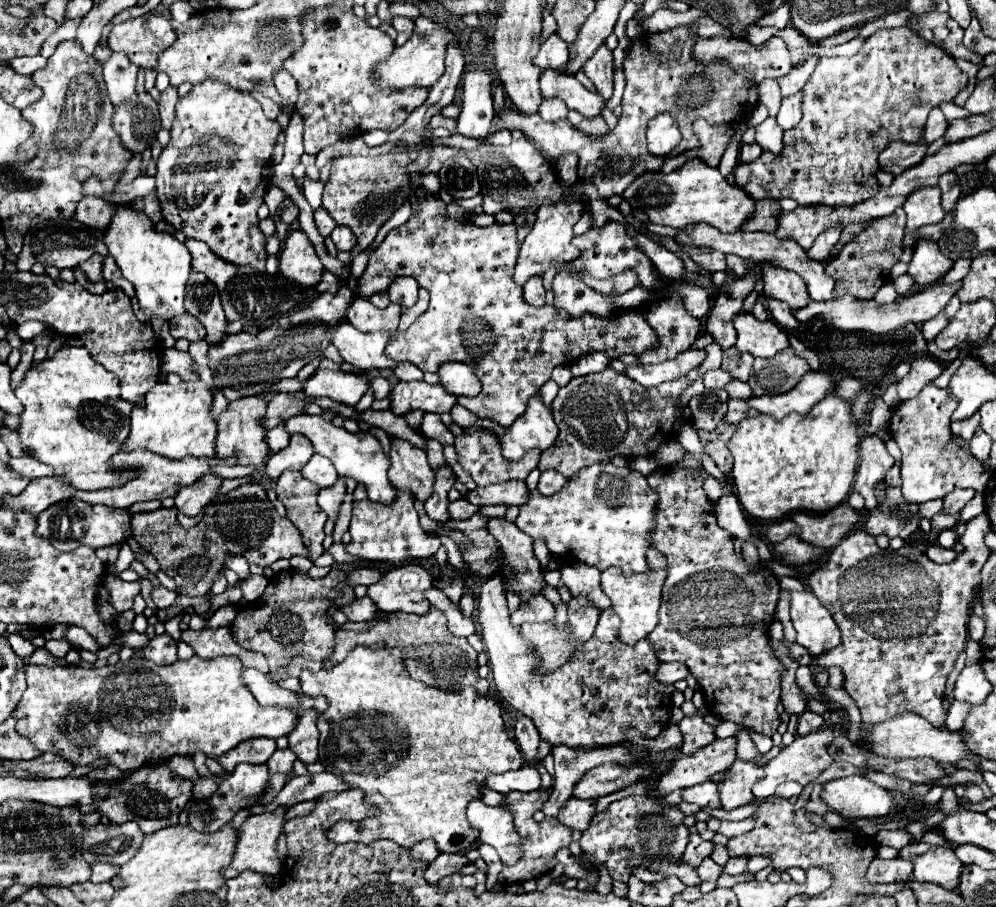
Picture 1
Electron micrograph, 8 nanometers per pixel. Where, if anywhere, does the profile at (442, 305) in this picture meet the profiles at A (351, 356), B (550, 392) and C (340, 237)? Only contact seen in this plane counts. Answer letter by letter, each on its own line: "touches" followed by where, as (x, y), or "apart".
A: touches (385, 349)
B: touches (542, 386)
C: apart

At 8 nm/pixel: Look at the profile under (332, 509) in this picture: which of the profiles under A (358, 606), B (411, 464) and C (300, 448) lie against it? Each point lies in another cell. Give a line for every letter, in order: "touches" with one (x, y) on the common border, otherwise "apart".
A: apart
B: apart
C: apart

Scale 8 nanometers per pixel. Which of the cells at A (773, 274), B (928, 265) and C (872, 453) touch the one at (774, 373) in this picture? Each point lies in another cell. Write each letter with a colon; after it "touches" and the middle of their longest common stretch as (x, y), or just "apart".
A: apart
B: apart
C: apart

